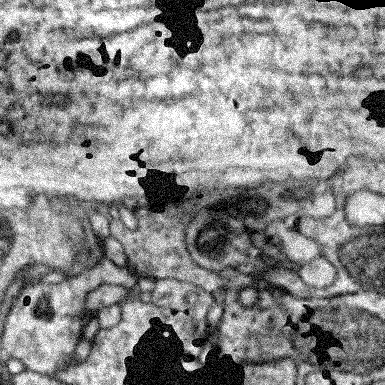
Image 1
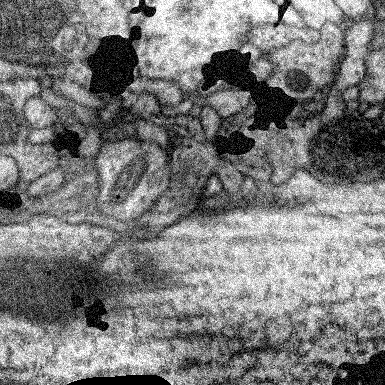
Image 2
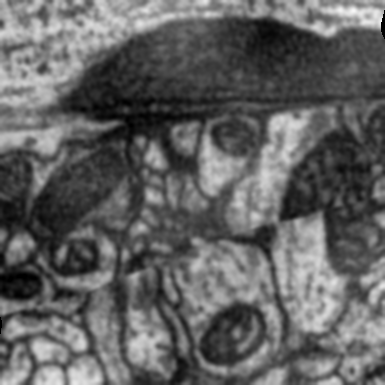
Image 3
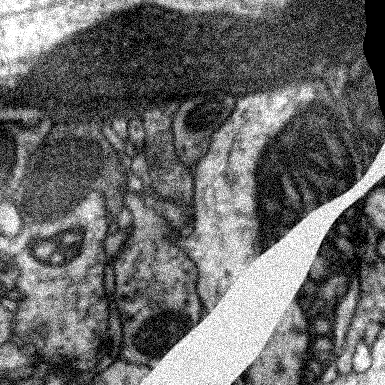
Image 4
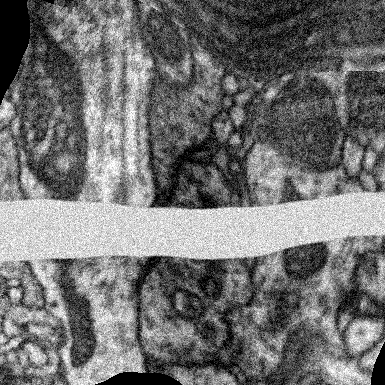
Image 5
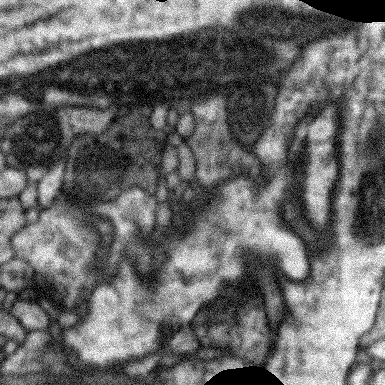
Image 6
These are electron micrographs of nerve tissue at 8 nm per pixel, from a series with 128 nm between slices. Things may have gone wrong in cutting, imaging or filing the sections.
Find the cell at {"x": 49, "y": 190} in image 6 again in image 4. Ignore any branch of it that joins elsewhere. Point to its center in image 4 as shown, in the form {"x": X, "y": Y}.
{"x": 9, "y": 219}

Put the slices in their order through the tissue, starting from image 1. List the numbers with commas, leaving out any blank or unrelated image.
1, 2, 3, 4, 5, 6

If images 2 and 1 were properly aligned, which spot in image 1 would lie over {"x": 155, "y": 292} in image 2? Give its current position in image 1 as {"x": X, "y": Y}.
{"x": 178, "y": 107}

